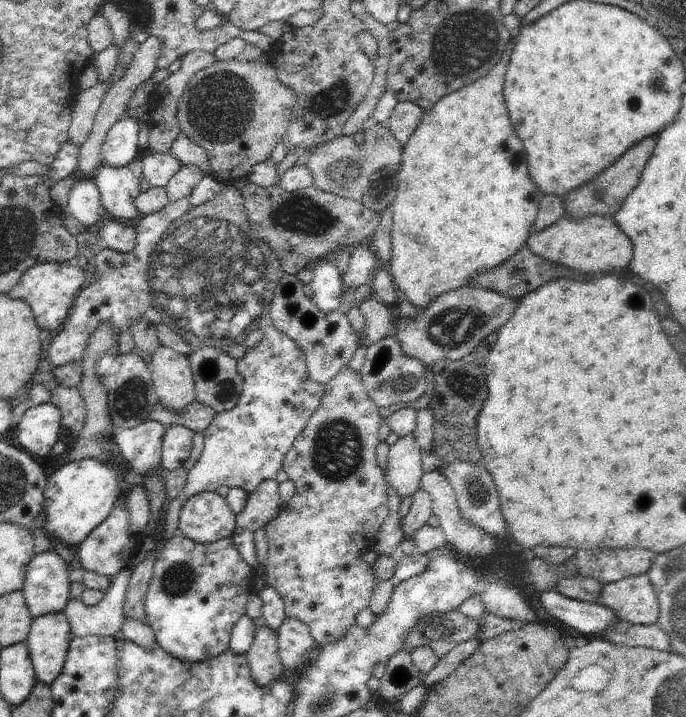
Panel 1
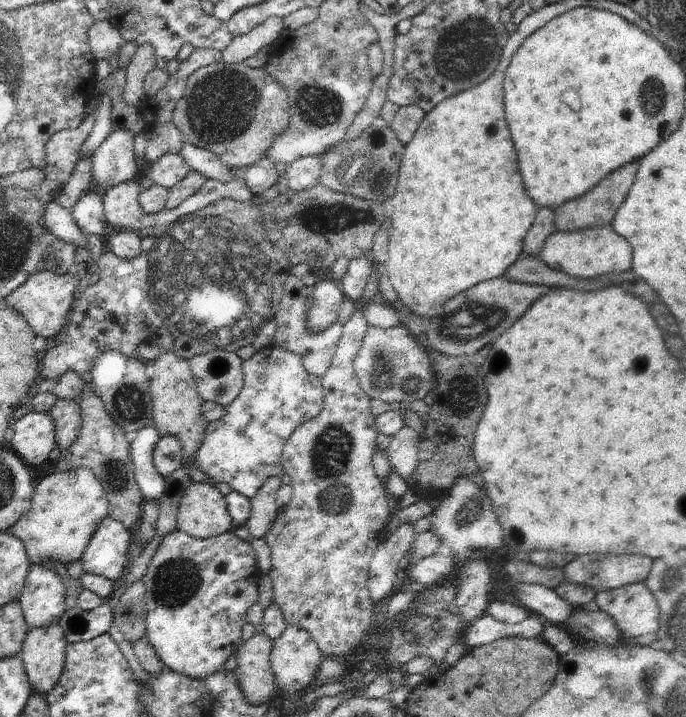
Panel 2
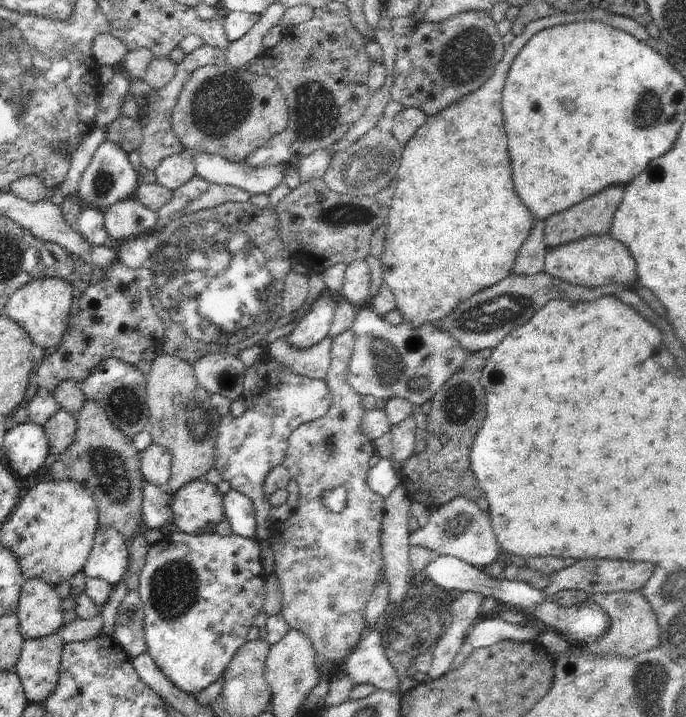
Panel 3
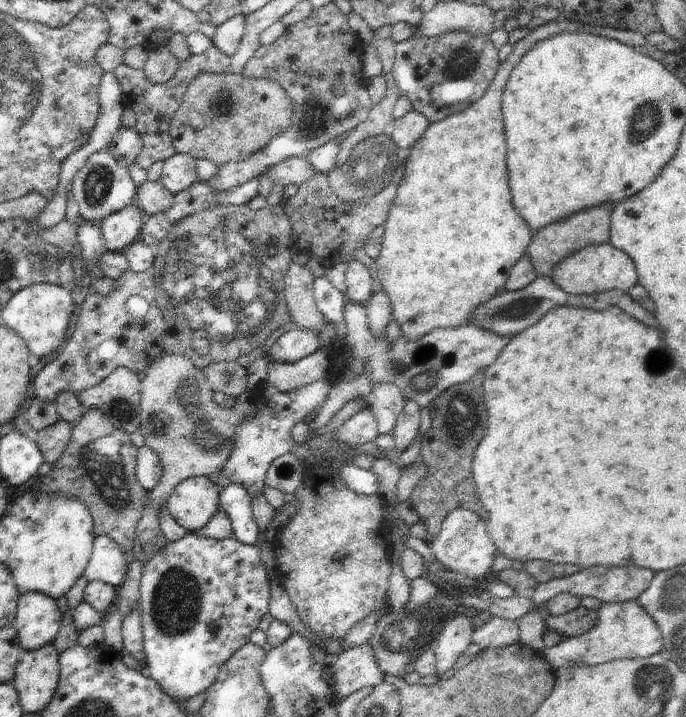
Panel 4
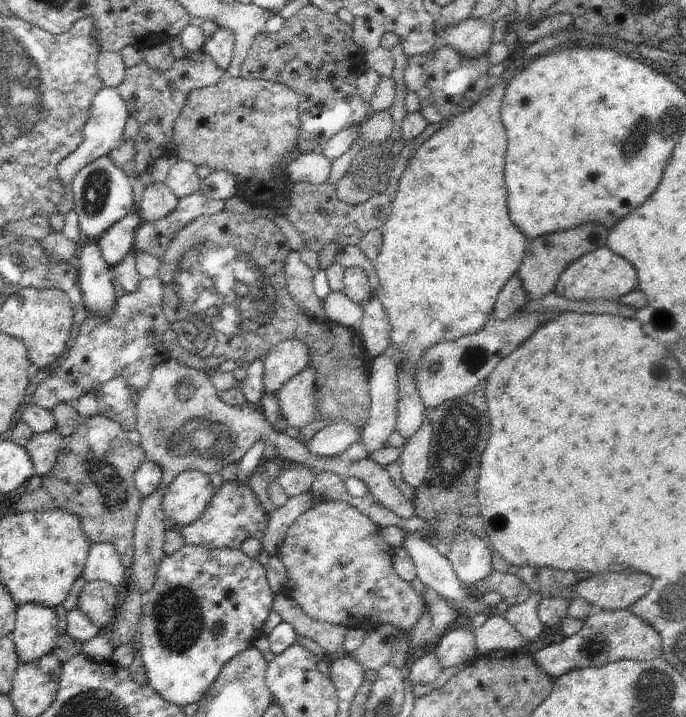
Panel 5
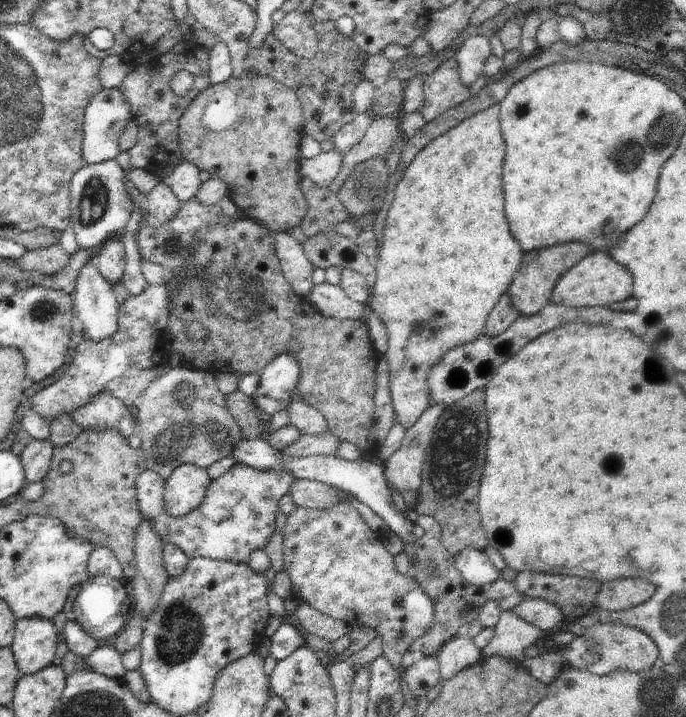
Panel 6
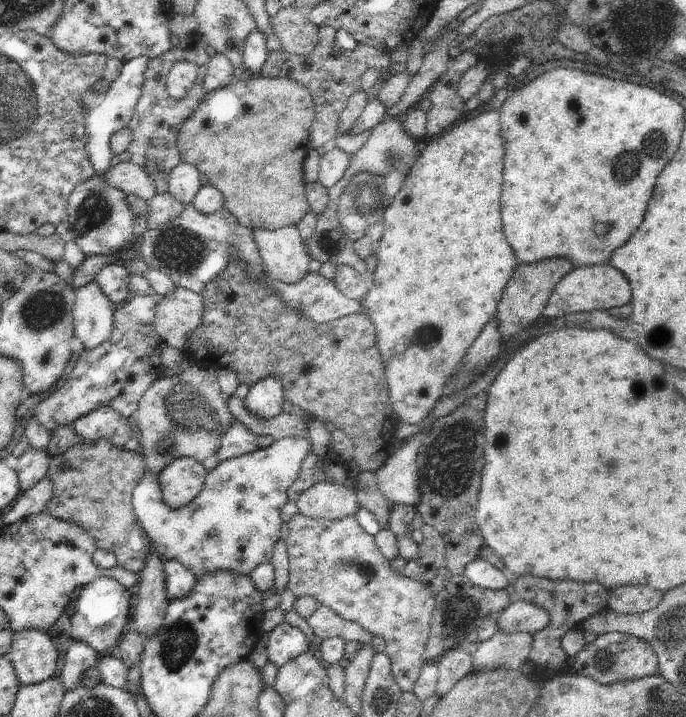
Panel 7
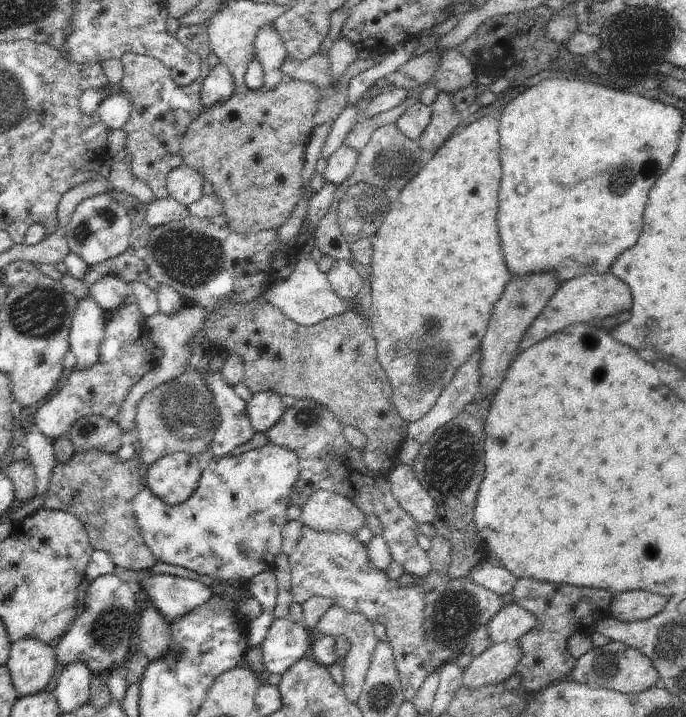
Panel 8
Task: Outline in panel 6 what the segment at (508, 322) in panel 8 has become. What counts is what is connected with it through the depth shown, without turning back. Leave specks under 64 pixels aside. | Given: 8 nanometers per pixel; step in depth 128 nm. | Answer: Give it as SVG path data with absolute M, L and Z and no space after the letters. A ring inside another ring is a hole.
M582 241L567 242L541 251L528 251L522 257L520 266L507 290L511 305L524 317L538 314L549 303L554 287L562 275L590 252L592 252L591 247Z

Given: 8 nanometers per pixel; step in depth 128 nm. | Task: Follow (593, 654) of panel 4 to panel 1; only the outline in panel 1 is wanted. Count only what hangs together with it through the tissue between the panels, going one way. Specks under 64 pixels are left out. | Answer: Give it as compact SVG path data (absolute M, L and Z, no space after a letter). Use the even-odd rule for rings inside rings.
M647 574L604 585L595 603L614 610L620 621L640 626L659 622L659 600Z

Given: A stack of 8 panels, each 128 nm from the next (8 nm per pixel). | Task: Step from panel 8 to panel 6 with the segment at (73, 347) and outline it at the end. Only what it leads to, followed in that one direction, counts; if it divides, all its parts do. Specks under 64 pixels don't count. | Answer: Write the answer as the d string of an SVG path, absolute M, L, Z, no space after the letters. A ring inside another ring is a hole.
M94 261L81 268L73 295L73 306L76 306L76 316L83 324L83 338L92 342L100 342L115 333L117 329L117 314L119 304L112 285L99 273Z

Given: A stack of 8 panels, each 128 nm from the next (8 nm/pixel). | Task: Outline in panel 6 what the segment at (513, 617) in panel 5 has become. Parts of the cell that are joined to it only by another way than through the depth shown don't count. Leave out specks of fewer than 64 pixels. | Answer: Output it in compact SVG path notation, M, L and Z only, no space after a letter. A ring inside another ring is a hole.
M504 611L501 614L495 632L491 643L481 650L482 660L504 656L522 662L525 658L522 656L523 649L544 640L543 630L521 619L512 611Z

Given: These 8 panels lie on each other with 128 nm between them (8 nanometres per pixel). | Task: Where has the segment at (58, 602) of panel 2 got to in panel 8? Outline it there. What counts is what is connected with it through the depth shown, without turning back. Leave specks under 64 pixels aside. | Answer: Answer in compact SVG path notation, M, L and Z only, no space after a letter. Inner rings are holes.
M22 639L11 645L7 667L18 698L42 692L56 668L54 646L38 639Z

